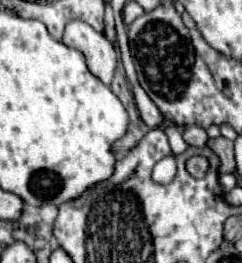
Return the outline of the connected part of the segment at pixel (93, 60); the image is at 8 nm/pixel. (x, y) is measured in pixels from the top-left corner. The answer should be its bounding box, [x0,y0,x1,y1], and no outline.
[63,19,117,85]

